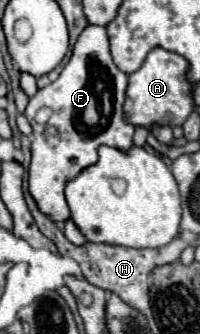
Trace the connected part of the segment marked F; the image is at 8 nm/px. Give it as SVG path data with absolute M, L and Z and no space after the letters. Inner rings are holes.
M88 24L78 36L72 56L58 80L54 80L46 88L40 88L36 96L30 98L24 112L32 126L32 162L28 184L30 194L38 202L38 208L48 218L56 222L70 218L62 186L66 186L66 178L74 178L74 174L78 174L82 166L90 166L90 162L98 158L98 146L108 144L118 146L120 150L132 146L134 126L128 124L122 114L126 86L128 76L112 62L106 28ZM44 106L52 110L52 116L46 124L38 124L34 116Z

